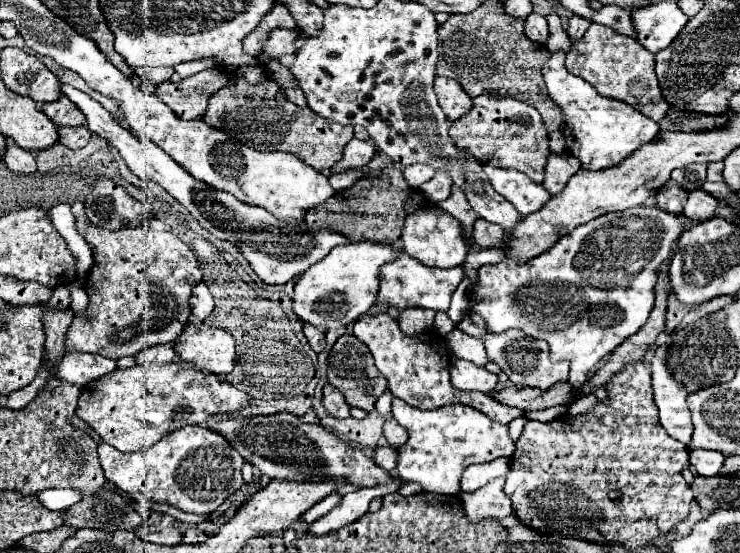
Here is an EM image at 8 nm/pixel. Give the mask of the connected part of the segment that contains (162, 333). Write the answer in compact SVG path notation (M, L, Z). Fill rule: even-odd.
M82 202L72 204L72 214L78 232L82 232L94 252L94 266L86 272L84 284L90 296L88 318L74 318L66 336L66 350L92 352L116 360L176 340L190 316L190 292L202 282L202 272L190 248L172 232L158 232L148 226L122 228L120 232L96 228L86 220Z

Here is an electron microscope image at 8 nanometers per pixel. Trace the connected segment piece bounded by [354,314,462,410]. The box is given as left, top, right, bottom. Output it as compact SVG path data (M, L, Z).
M388 314L378 316L362 316L354 324L354 336L360 338L372 352L376 368L382 372L382 376L388 380L388 386L394 396L402 398L406 404L420 408L420 410L436 410L440 406L460 402L460 394L450 384L448 364L450 354L446 350L446 342L438 332L422 332L416 336L408 336L398 328L398 322L394 322Z

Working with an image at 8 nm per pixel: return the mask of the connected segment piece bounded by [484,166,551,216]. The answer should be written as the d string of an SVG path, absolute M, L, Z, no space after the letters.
M484 166L484 172L488 174L492 188L498 194L506 196L522 216L540 210L551 198L551 194L542 184L532 182L526 174L518 170Z

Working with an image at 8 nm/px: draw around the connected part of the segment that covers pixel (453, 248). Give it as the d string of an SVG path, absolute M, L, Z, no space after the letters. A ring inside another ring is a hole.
M430 204L430 212L412 212L410 216L406 216L406 224L404 224L400 242L408 256L420 260L426 266L454 268L454 266L460 266L468 254L468 248L466 248L462 232L460 232L460 222L454 220L446 212L440 212L432 204Z

